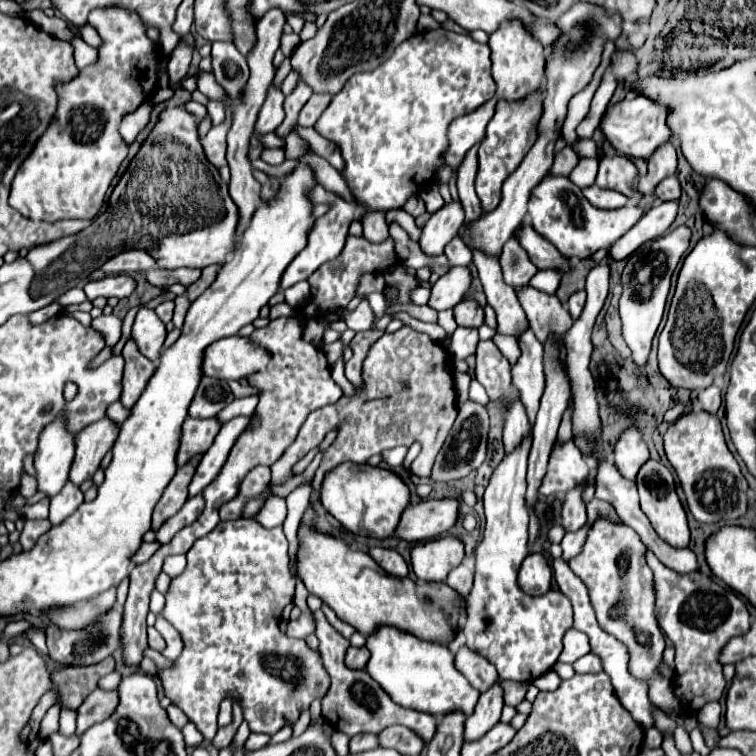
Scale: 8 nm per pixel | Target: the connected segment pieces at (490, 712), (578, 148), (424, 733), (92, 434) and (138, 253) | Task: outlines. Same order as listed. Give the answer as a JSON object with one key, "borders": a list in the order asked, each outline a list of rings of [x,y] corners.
{"borders":[[[[495,684],[491,686],[491,690],[481,694],[473,714],[467,718],[465,742],[473,742],[485,736],[487,730],[491,730],[495,722],[499,722],[501,708],[503,708],[503,690],[499,690],[499,684]]],[[[578,138],[573,144],[573,150],[580,158],[596,157],[599,152],[597,144],[592,139]]],[[[321,610],[313,612],[313,620],[315,620],[315,636],[319,638],[319,654],[323,660],[323,666],[327,668],[329,676],[331,676],[331,690],[327,692],[327,696],[321,700],[323,704],[323,718],[327,718],[329,722],[335,722],[335,728],[343,734],[361,734],[361,732],[381,732],[391,724],[401,724],[411,728],[413,732],[417,732],[425,742],[429,742],[435,734],[435,726],[437,720],[431,714],[423,714],[419,710],[411,710],[411,708],[403,708],[399,704],[395,704],[389,694],[365,672],[365,670],[351,670],[345,666],[343,658],[345,652],[349,648],[349,640],[345,640],[325,618],[325,614]]],[[[101,418],[93,424],[87,424],[81,432],[75,434],[75,460],[71,466],[69,480],[81,486],[85,480],[93,478],[103,456],[111,450],[117,440],[119,426],[111,418]]],[[[123,250],[115,256],[111,256],[105,264],[103,270],[107,274],[131,274],[135,270],[151,270],[155,264],[151,262],[151,256],[147,250]]]]}

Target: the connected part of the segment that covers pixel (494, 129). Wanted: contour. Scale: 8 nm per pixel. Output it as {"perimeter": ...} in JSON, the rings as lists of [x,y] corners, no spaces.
{"perimeter":[[[531,94],[531,98],[519,102],[497,102],[495,116],[487,126],[487,136],[479,146],[479,172],[475,180],[477,196],[481,198],[483,210],[491,212],[501,202],[501,184],[509,174],[517,170],[525,154],[535,142],[535,126],[539,122],[543,94]]]}

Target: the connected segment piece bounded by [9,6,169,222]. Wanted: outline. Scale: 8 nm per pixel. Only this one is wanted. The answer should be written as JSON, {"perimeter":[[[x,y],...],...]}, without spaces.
{"perimeter":[[[119,6],[95,8],[89,14],[89,24],[101,36],[97,60],[79,70],[73,80],[55,86],[57,110],[53,122],[37,138],[13,178],[9,206],[29,220],[93,220],[99,214],[107,190],[129,152],[119,134],[119,124],[125,114],[135,112],[155,92],[159,70],[169,62],[169,56],[161,54],[159,46],[147,38],[147,26],[133,10]]]}

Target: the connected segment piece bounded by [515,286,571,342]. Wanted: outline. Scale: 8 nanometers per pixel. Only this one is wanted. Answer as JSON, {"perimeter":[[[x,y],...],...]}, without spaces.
{"perimeter":[[[517,286],[515,294],[539,342],[545,342],[549,334],[563,338],[563,334],[567,332],[567,326],[571,326],[571,316],[561,306],[557,296],[553,294],[549,296],[533,286]]]}

